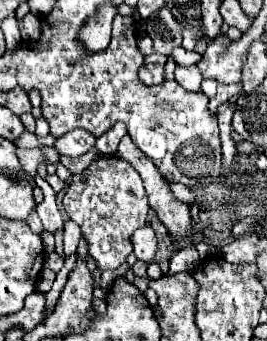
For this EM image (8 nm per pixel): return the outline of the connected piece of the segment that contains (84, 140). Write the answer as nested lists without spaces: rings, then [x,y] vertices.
[[[72,130],[70,134],[64,134],[62,138],[58,138],[54,148],[60,154],[64,154],[64,156],[78,158],[78,156],[90,152],[94,148],[94,142],[96,142],[96,138],[90,132],[86,132],[86,130]]]

